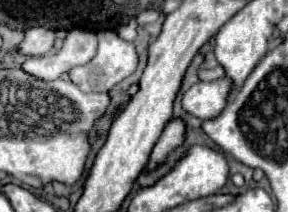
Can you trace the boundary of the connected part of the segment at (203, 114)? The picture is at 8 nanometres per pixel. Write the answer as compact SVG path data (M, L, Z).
M220 78L214 82L198 82L194 84L182 98L184 110L202 120L216 118L228 104L228 96L232 92L232 80Z

